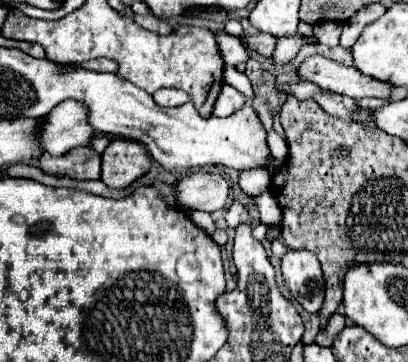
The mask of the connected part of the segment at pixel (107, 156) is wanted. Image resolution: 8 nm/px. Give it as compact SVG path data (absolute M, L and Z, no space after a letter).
M113 139L103 151L101 181L111 189L125 189L151 167L147 149L131 139Z

